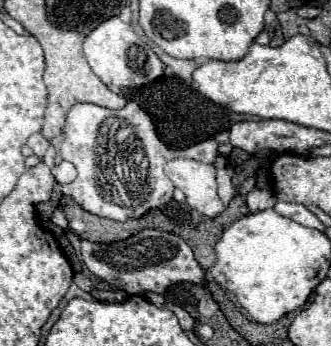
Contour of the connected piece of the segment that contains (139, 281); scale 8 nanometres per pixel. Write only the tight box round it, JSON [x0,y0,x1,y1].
[81,230,207,294]

